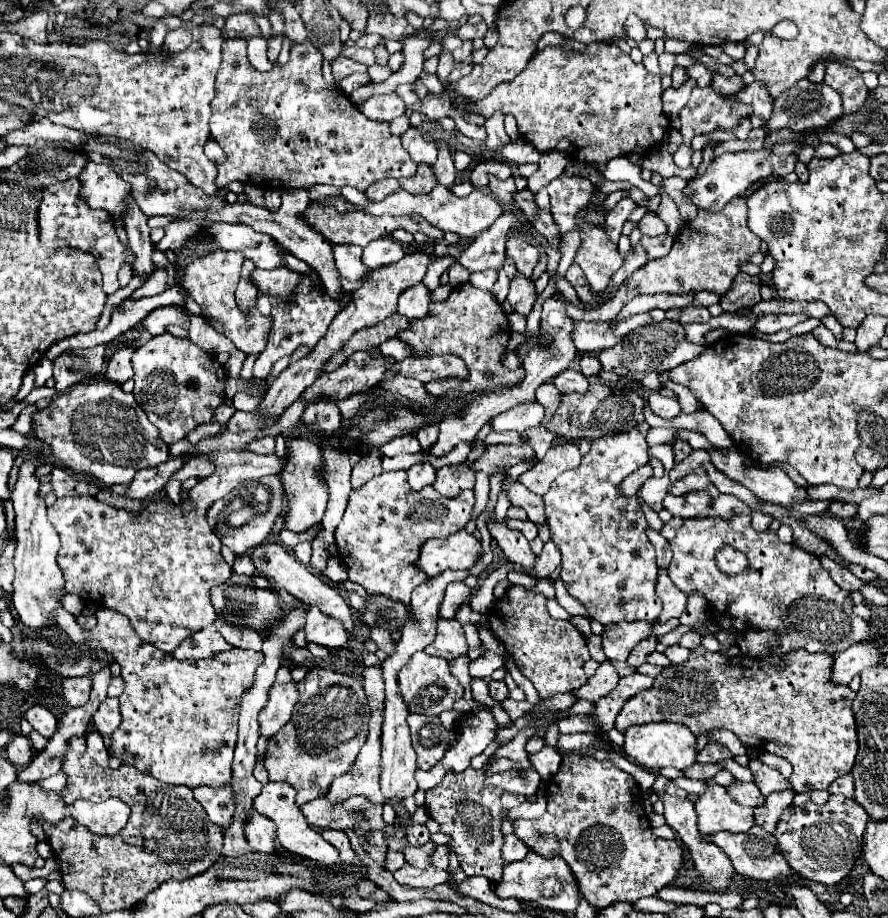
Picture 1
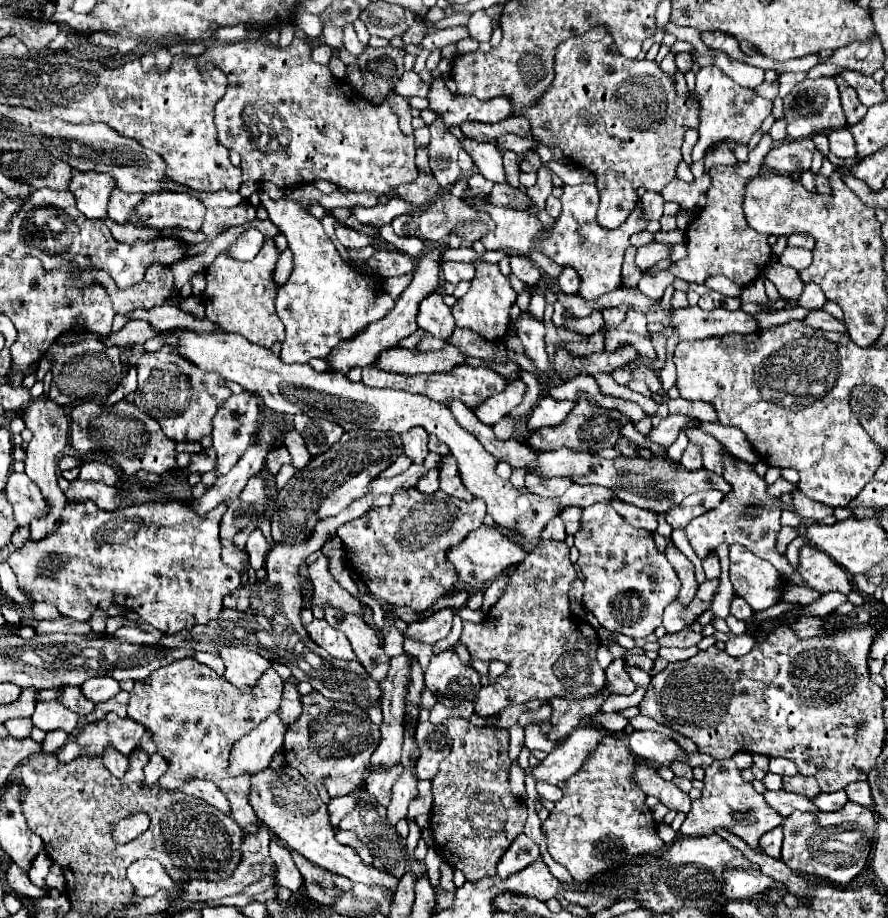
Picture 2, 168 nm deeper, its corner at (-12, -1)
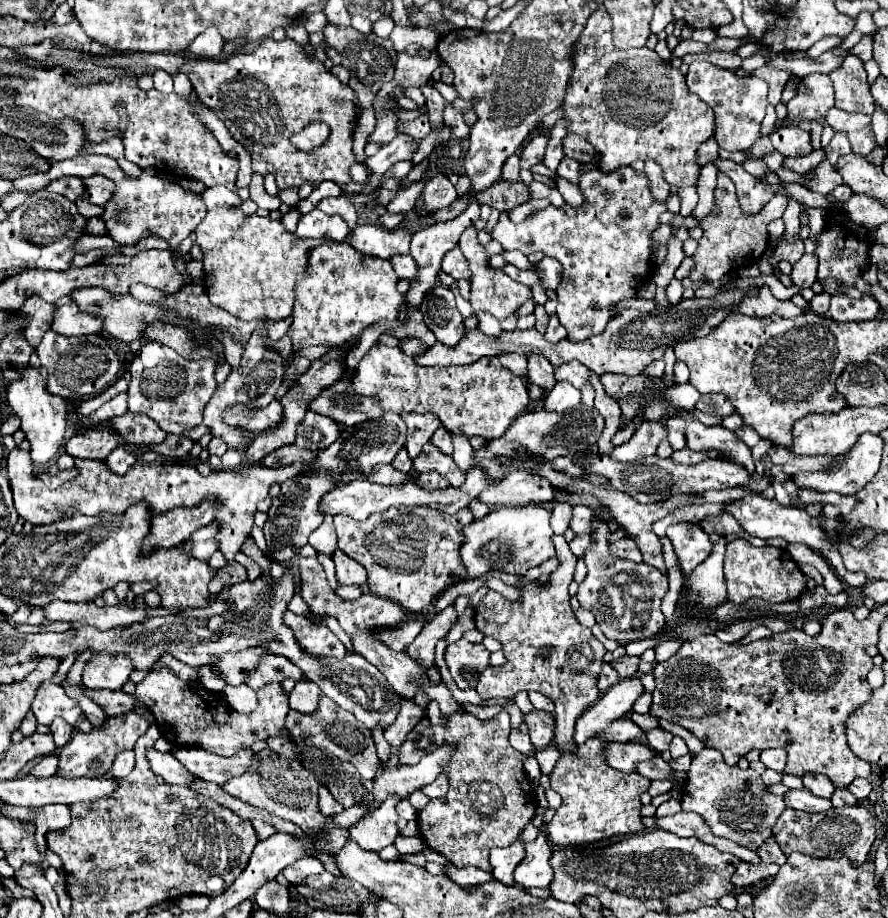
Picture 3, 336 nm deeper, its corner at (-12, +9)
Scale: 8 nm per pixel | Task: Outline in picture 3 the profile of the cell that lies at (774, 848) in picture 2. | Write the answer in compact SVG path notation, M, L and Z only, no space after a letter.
M770 836L768 840L764 840L762 842L762 846L758 848L758 856L762 858L762 862L766 862L766 864L778 864L778 866L782 866L784 862L786 862L786 856L784 856L784 852L778 848L778 844L776 844L776 838L774 836Z

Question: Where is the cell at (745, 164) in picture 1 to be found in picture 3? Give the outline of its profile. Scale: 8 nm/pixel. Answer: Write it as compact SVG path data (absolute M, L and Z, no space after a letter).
M782 126L770 136L770 140L782 156L808 156L812 152L810 134L798 126Z

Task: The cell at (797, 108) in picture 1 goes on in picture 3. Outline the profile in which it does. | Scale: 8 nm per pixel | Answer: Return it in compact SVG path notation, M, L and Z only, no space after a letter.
M826 74L804 76L798 84L796 96L786 104L788 120L824 120L826 112L834 108L834 88Z

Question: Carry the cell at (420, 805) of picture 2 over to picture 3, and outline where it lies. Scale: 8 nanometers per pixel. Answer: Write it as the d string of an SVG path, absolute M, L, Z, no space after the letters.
M440 774L434 782L426 784L426 786L422 788L422 792L424 792L428 798L440 798L440 796L444 796L444 794L448 792L448 780L446 780L446 776Z

